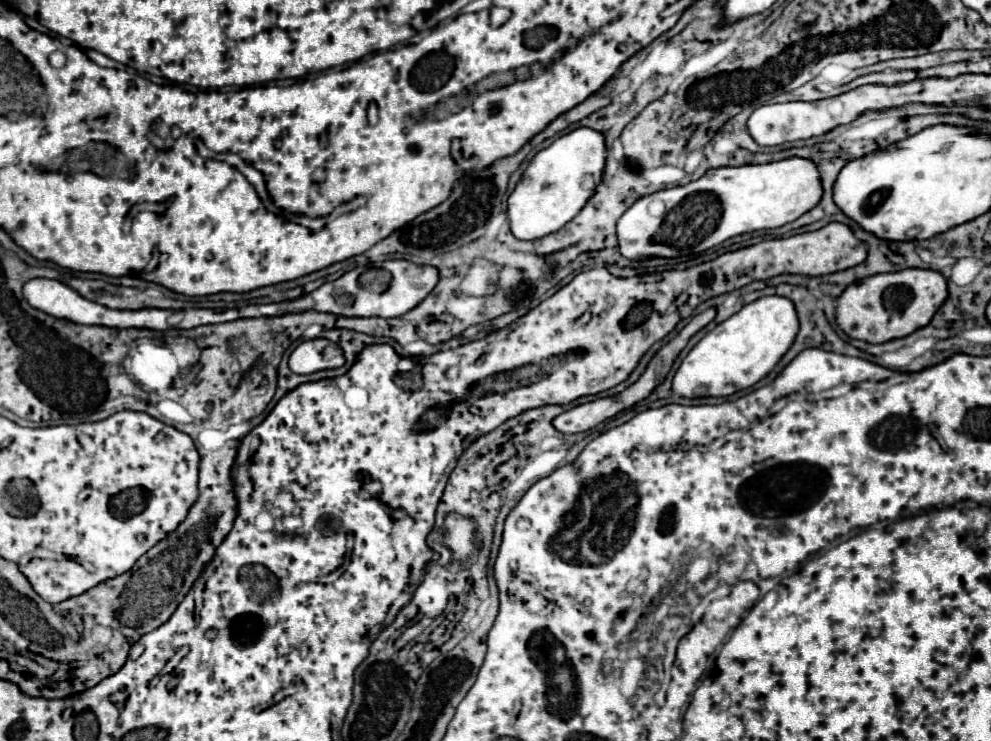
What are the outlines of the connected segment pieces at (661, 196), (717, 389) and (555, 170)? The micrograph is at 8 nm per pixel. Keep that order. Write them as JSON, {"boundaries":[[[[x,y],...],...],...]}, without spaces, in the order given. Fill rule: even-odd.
{"boundaries":[[[[803,158],[761,166],[713,168],[695,182],[639,198],[617,222],[617,246],[621,256],[629,260],[699,254],[733,236],[779,228],[797,220],[821,200],[821,192],[817,168],[811,160]]],[[[765,296],[737,314],[717,324],[681,362],[673,376],[673,392],[693,398],[697,388],[705,388],[709,396],[729,396],[745,390],[765,378],[773,366],[791,348],[799,332],[797,312],[791,300],[781,296]]],[[[577,128],[559,136],[529,162],[519,184],[507,200],[507,218],[511,234],[517,240],[537,240],[557,232],[585,206],[593,196],[605,168],[605,138],[591,128]]]]}

